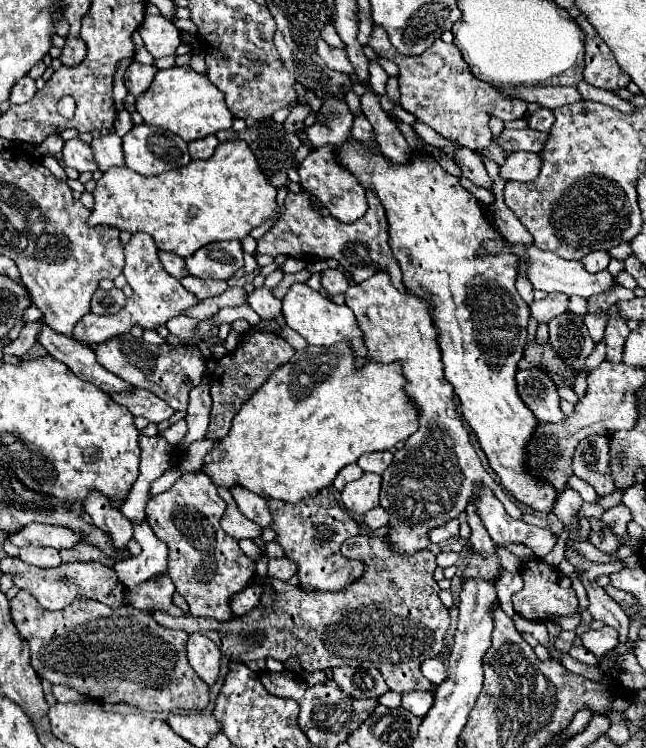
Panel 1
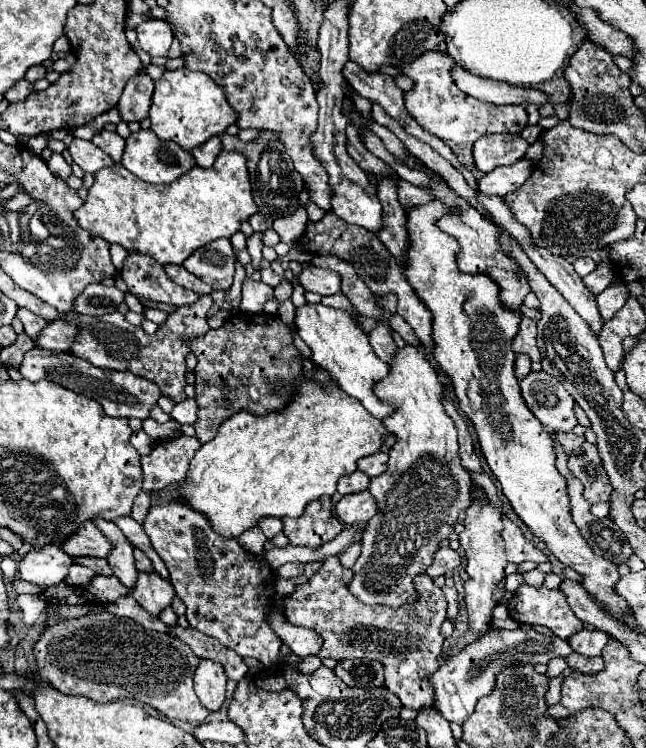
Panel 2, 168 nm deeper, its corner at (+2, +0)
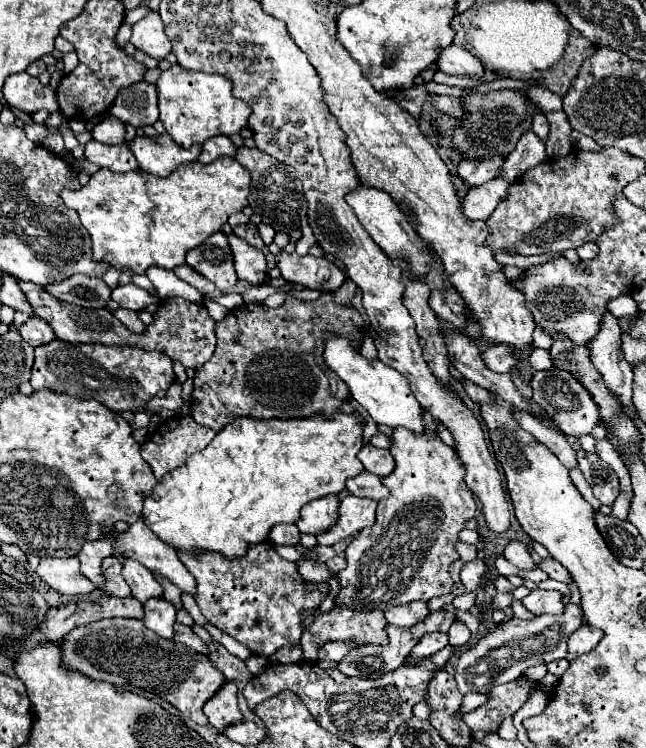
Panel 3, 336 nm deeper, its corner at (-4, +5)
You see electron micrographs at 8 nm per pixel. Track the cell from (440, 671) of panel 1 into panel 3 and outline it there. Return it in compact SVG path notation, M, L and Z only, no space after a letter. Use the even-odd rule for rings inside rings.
M566 604L562 616L536 616L534 620L510 618L504 624L496 624L482 638L476 638L476 644L466 644L464 652L454 666L454 678L460 694L470 692L490 692L494 686L512 682L524 674L530 666L550 664L552 660L566 658L566 642L570 634L582 624L582 610L576 604Z

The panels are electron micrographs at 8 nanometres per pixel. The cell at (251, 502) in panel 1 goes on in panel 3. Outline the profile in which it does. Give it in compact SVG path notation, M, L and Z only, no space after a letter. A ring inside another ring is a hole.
M276 524L270 530L270 542L272 544L286 544L286 546L296 546L298 544L298 528L294 524Z

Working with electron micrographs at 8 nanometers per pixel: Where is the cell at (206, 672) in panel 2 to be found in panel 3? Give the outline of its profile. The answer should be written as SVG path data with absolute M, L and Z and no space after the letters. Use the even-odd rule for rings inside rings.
M224 682L224 690L220 690L220 694L214 694L204 704L204 714L208 716L210 724L218 732L224 732L226 726L242 720L242 714L238 710L238 702L236 702L236 692L238 692L238 688L234 682Z

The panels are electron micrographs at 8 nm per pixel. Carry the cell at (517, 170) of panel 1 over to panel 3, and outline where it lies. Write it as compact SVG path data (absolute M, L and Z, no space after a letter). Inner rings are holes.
M492 178L484 186L468 190L464 198L464 214L474 220L476 218L486 220L498 206L498 202L508 196L508 186L512 186L512 182L504 182L502 178Z

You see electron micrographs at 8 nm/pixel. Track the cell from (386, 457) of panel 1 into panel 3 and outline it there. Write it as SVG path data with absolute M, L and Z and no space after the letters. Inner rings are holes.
M366 444L360 452L358 452L360 462L364 464L364 470L384 478L394 470L394 458L388 450L384 448L374 448L372 444Z

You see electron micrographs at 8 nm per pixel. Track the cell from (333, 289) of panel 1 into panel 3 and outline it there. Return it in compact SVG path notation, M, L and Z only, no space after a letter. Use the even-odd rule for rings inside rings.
M284 250L276 256L276 266L282 276L292 284L302 284L304 288L314 288L322 292L334 292L346 280L346 272L328 262L326 258L316 256L298 256L286 254Z

